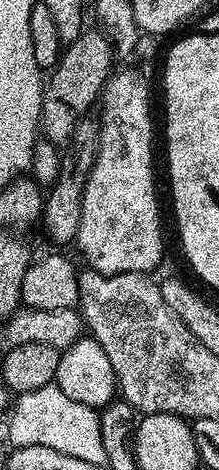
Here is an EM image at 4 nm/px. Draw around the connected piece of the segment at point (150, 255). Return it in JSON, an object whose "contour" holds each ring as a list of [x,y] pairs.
{"contour":[[[125,68],[122,72],[114,71],[105,84],[105,91],[99,97],[99,123],[101,133],[97,139],[97,157],[89,171],[87,182],[83,186],[83,202],[79,210],[79,230],[75,248],[81,251],[81,256],[86,261],[88,267],[93,268],[104,276],[115,276],[117,274],[135,274],[136,272],[152,273],[152,268],[157,268],[161,264],[161,259],[165,256],[165,232],[161,229],[161,208],[157,205],[157,180],[153,177],[153,116],[149,113],[149,84],[145,81],[145,76],[141,72],[136,72],[133,68]]]}

